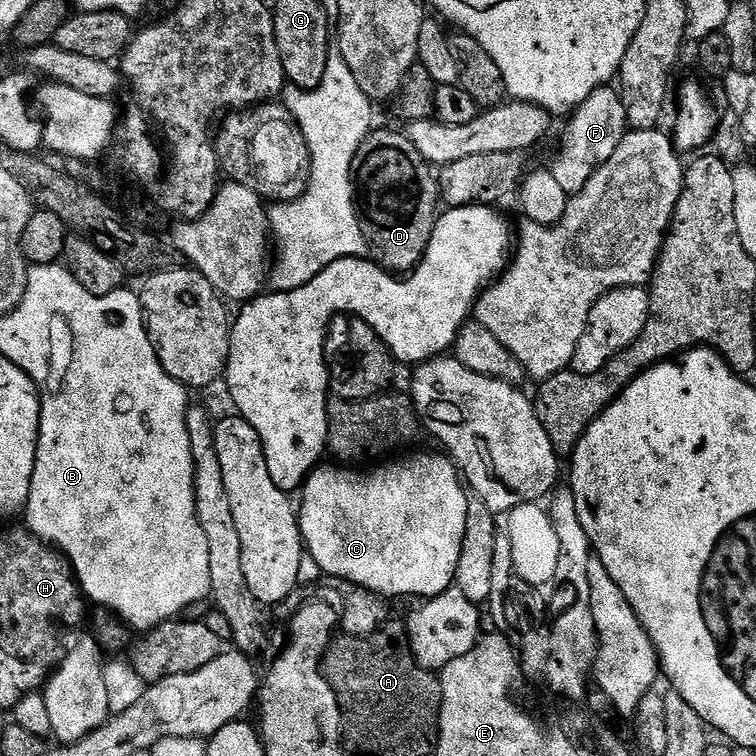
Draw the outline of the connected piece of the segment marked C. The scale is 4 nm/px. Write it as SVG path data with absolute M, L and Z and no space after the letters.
M447 455L444 456L408 456L396 458L393 464L385 468L376 468L373 472L368 470L353 470L348 466L337 466L335 463L325 463L312 469L307 480L302 485L304 501L298 504L298 519L300 521L300 537L304 540L307 555L318 562L321 573L337 576L340 580L349 580L349 585L357 588L368 588L379 596L393 598L392 596L420 596L419 598L431 598L440 596L453 587L456 571L458 570L458 558L462 554L462 538L466 534L466 510L468 509L469 493L462 483L462 477L453 461Z

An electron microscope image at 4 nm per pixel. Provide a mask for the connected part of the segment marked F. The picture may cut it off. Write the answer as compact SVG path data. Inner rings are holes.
M612 86L594 90L594 94L590 94L590 98L586 98L586 102L578 105L576 111L571 113L567 120L568 129L564 132L564 145L561 146L556 161L550 164L550 170L557 182L562 186L562 190L566 190L569 194L575 194L582 190L582 186L586 186L586 182L590 182L592 175L607 162L610 154L614 154L614 150L618 150L618 142L622 142L622 138L630 129L624 97Z

